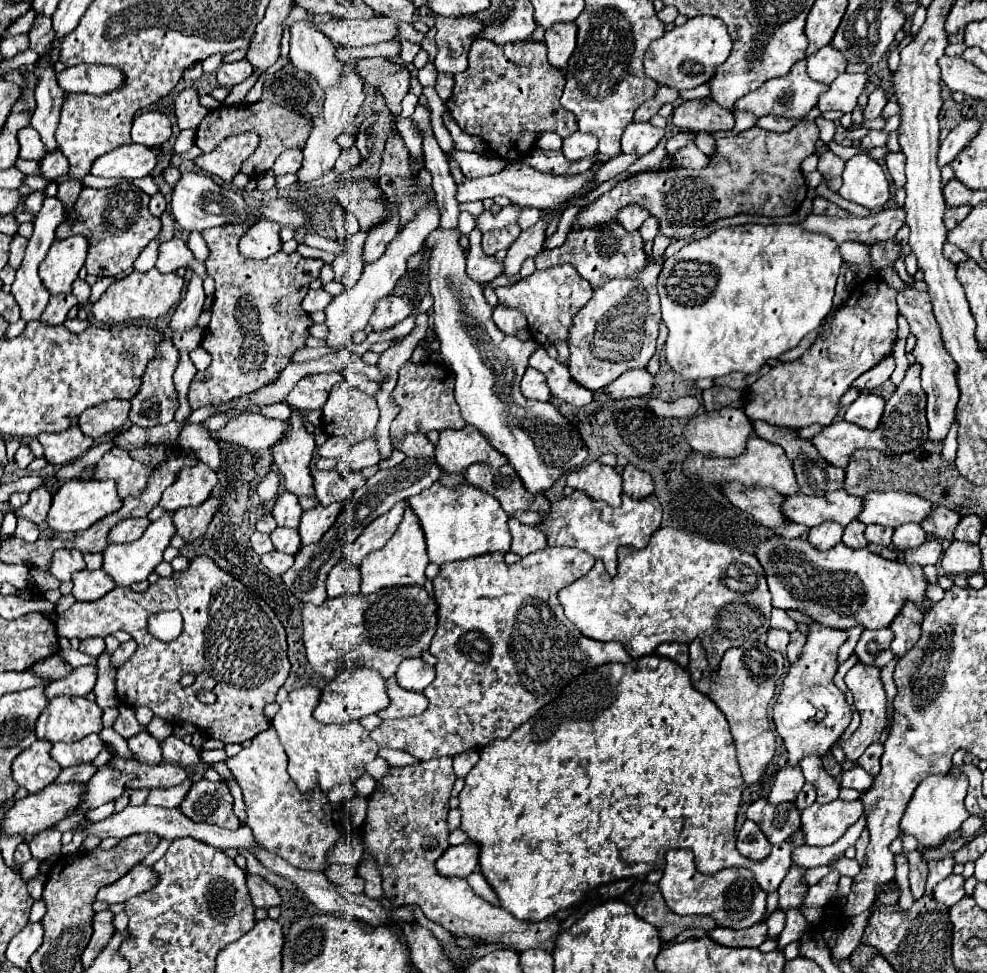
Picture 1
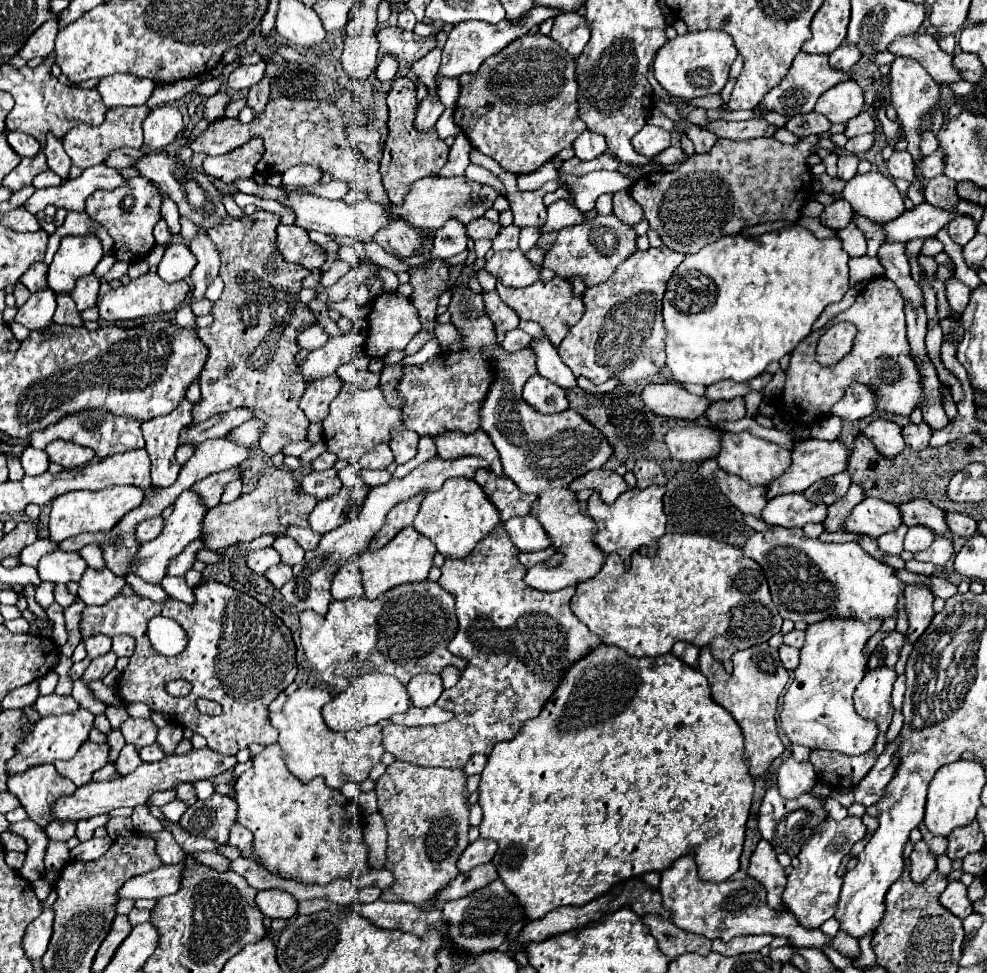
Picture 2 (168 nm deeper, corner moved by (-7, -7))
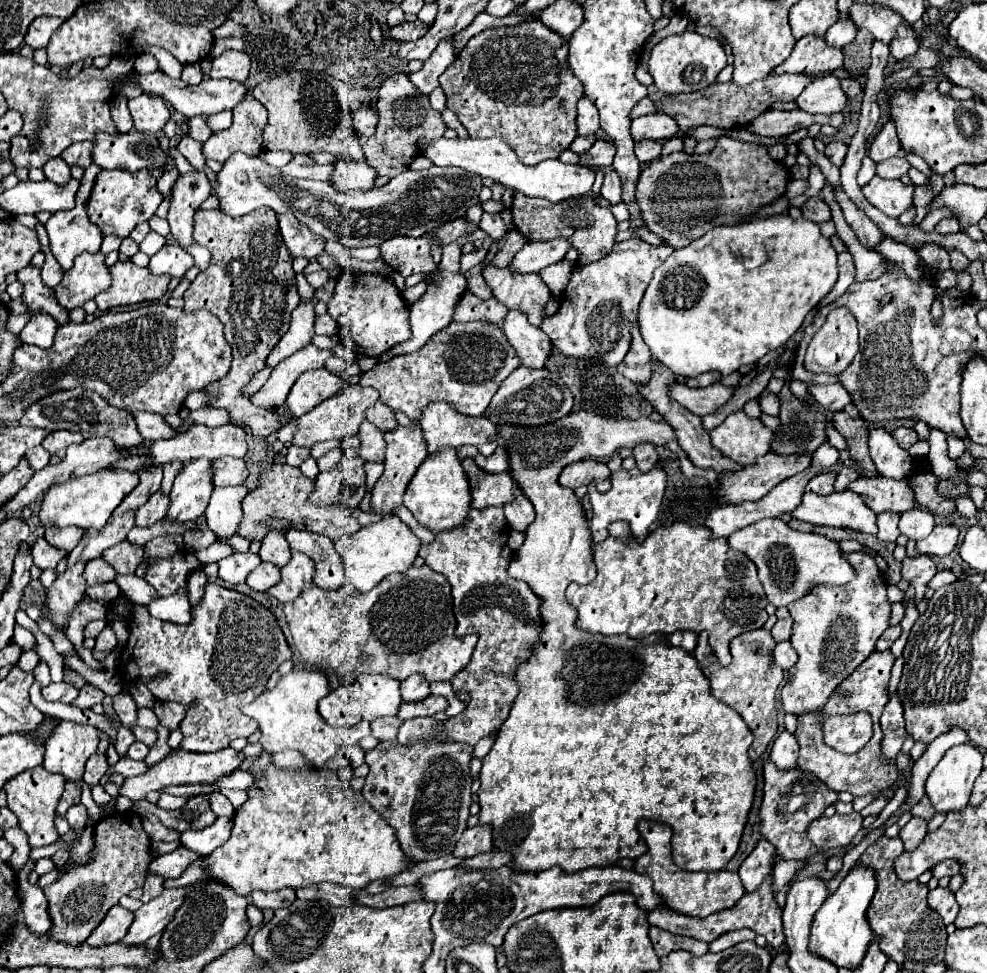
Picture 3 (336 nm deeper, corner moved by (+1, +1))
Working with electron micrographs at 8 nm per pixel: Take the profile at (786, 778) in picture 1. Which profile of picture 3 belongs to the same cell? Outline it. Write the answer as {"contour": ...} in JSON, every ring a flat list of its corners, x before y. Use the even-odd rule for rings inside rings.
{"contour":[[783,730,777,736,777,740,773,742,771,760,777,764,777,768,789,770,789,768,795,768,795,764,797,764,797,752,799,752,797,738,791,732]]}

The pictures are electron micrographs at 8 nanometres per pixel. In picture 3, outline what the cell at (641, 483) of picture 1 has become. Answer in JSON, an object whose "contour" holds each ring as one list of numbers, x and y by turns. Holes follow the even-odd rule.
{"contour":[[649,442,637,444,637,446,633,448,633,456,635,456,635,460,637,460,637,468,643,470,643,472,651,470,651,468,657,464,657,458,659,458,655,446,649,444]]}

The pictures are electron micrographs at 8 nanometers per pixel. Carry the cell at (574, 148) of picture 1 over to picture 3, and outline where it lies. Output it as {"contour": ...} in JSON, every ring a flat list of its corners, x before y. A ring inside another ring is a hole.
{"contour":[[583,96,583,98,577,102,577,126,579,126,579,134,581,134,581,136,599,130,597,106,595,106,587,96]]}

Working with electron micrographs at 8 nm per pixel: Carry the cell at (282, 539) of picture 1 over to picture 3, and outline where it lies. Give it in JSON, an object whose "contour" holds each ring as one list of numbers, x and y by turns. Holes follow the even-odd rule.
{"contour":[[269,532,261,542,259,556,263,562,271,562,277,568,283,568,291,560,291,548,281,532]]}

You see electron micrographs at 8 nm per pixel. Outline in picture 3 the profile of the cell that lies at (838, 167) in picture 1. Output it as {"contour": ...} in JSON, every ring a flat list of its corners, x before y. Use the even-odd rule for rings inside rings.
{"contour":[[829,142,825,146,825,156,835,164,835,166,841,166,843,160,845,160,845,154,847,154,847,146,843,142]]}

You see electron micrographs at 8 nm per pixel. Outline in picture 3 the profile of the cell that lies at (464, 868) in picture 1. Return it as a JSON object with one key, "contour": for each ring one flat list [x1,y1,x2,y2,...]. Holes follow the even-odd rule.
{"contour":[[477,824,473,828,467,828,457,842,453,854,455,856,475,856,481,852,493,850,493,838,491,838,491,826]]}

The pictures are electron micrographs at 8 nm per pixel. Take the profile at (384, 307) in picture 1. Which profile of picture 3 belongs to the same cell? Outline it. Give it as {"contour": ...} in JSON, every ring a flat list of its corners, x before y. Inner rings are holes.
{"contour":[[343,272,327,308,327,312,339,324,341,342,357,354,379,358,395,344,407,342,411,338,407,304,401,298,397,286,383,274]]}

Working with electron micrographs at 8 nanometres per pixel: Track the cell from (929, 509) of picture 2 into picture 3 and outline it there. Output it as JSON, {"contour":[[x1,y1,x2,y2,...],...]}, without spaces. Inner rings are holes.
{"contour":[[857,478,847,486,847,490,857,492,863,496,865,504,873,512,905,512,915,506,913,490,907,486,907,482,897,480,883,480,883,478]]}

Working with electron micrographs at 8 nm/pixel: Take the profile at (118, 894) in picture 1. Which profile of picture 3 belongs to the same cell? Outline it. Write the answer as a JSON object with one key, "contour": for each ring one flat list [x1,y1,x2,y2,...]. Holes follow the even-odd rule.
{"contour":[[179,846,175,852,169,852,169,854,163,854,163,856,157,856,151,864,149,864,149,872,153,874,161,874,163,878,179,878,187,866,191,862,195,862,199,858,197,852,191,852,183,846]]}

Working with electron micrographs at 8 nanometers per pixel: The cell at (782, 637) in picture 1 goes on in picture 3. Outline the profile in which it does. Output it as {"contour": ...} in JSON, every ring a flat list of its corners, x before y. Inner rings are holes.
{"contour":[[779,642,777,648,775,648,775,652,773,652,773,660,775,660,775,664,779,668,789,670,797,662,797,652,793,650,791,642]]}

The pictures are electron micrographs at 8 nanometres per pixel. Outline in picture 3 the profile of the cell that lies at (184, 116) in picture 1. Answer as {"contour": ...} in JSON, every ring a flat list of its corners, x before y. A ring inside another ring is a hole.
{"contour":[[75,142,75,144,71,144,69,148,65,148,61,152,61,158,67,162,67,166,87,168,91,164,91,160,89,160,89,148,91,148,89,142]]}

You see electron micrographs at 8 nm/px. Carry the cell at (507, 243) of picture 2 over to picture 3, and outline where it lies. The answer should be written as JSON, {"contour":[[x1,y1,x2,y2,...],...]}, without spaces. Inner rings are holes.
{"contour":[[483,212,481,222,479,222,479,228,481,228,483,232,487,232,493,240,505,236,505,232,507,232,503,218,501,218,499,214,487,214,487,212]]}

